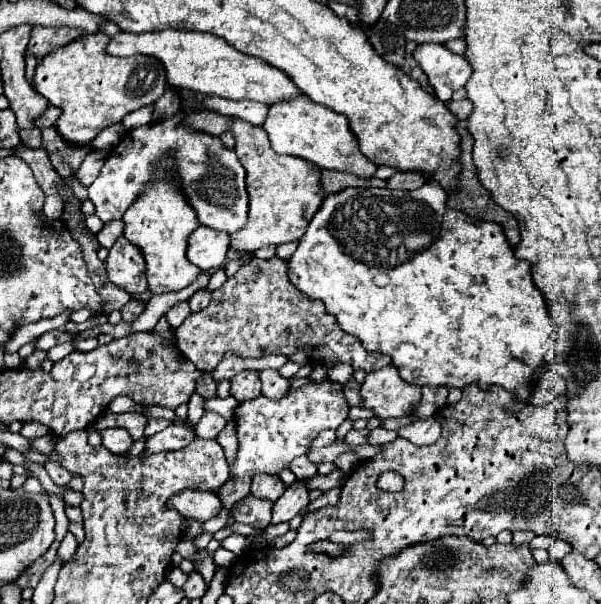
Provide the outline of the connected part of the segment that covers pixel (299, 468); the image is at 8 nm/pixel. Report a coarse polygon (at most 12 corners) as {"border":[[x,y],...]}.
{"border":[[306,456],[296,458],[286,468],[296,478],[316,476],[316,464]]}

